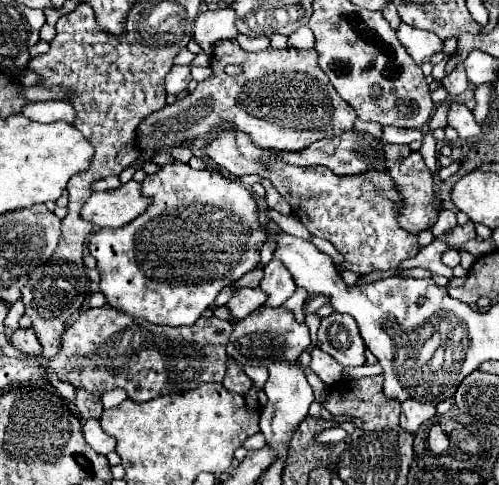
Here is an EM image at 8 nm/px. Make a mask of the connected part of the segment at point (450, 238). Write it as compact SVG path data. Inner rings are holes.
M467 222L467 224L463 224L463 226L457 224L453 230L437 236L437 240L447 242L451 248L459 248L459 246L463 246L467 240L473 240L475 236L477 236L477 234L475 234L475 228L473 228L473 222Z

